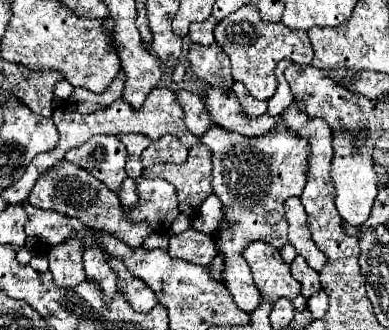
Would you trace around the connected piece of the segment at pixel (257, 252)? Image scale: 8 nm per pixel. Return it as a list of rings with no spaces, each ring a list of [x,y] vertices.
[[[250,243],[242,257],[248,261],[254,283],[262,297],[274,303],[280,297],[294,299],[300,295],[300,283],[292,279],[290,265],[284,263],[280,251],[268,243]]]

